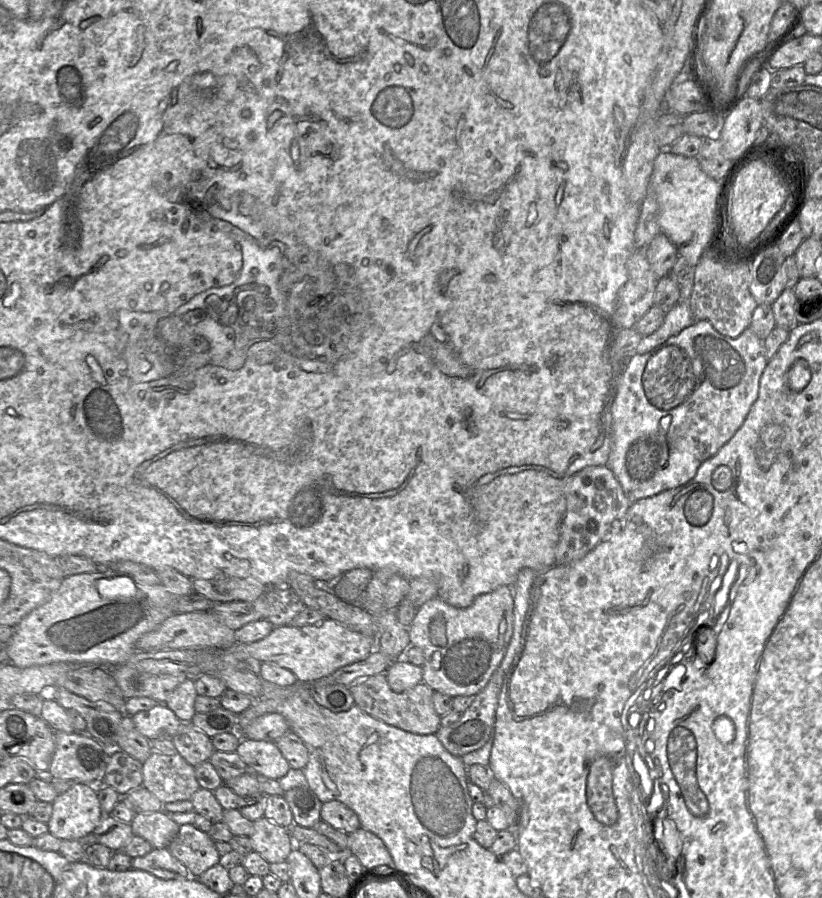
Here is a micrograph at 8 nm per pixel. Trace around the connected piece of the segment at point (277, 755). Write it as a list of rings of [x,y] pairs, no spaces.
[[[242,738],[236,753],[247,765],[247,769],[255,774],[279,780],[291,768],[276,743]]]

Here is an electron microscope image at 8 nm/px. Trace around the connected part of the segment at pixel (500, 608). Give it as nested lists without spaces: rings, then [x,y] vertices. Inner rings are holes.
[[[500,586],[489,593],[477,596],[467,608],[453,607],[438,597],[428,600],[419,607],[408,630],[410,646],[419,648],[424,654],[422,683],[428,685],[434,692],[440,692],[452,698],[478,694],[487,685],[506,654],[513,634],[513,606],[513,588]],[[438,615],[442,616],[446,623],[447,644],[444,647],[433,645],[430,640],[430,623]]]

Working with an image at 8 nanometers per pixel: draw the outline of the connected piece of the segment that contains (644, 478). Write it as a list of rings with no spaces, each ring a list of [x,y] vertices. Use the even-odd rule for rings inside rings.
[[[706,320],[695,321],[691,326],[670,337],[654,350],[646,354],[635,354],[630,359],[627,359],[611,405],[611,451],[607,465],[619,481],[628,499],[633,503],[637,500],[682,486],[693,479],[699,466],[705,460],[714,456],[743,424],[753,403],[757,399],[760,377],[766,365],[767,358],[765,356],[764,343],[750,327],[746,328],[737,338],[730,338],[720,334]]]

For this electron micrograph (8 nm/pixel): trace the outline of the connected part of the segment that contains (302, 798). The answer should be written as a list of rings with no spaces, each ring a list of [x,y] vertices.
[[[308,785],[291,788],[283,794],[294,819],[294,824],[312,828],[319,820],[322,802]]]

